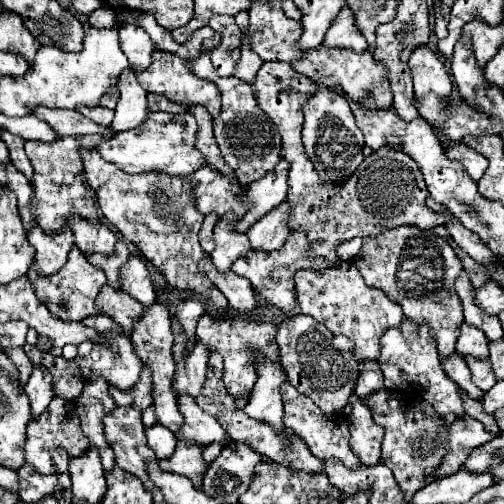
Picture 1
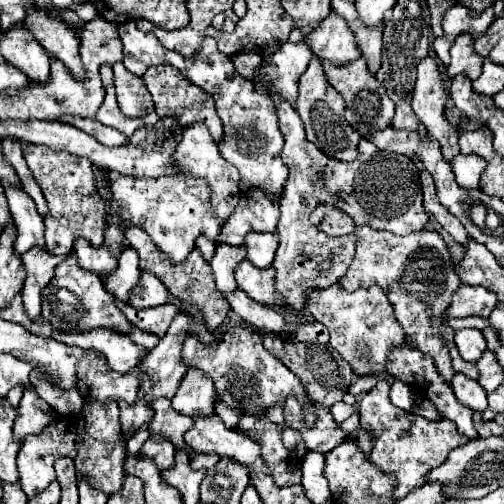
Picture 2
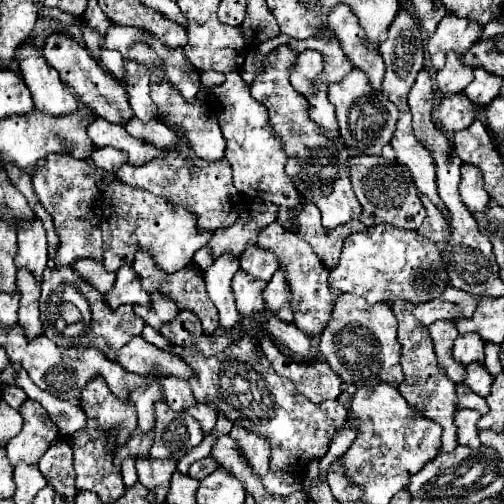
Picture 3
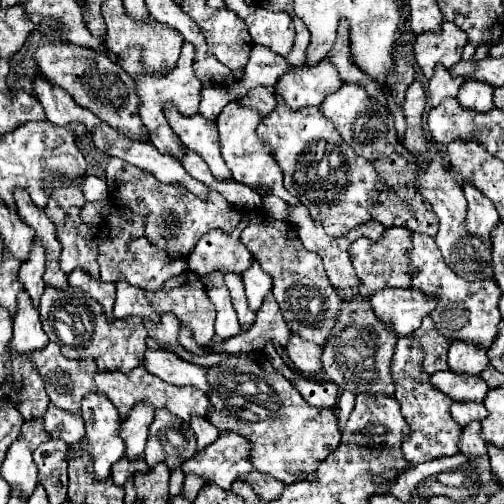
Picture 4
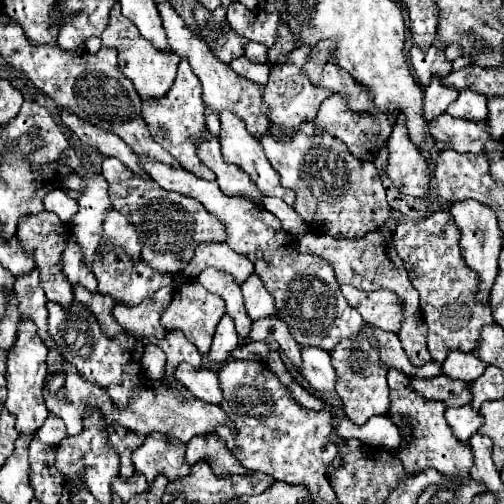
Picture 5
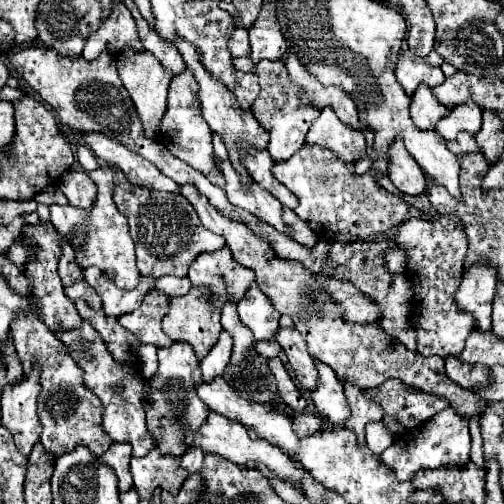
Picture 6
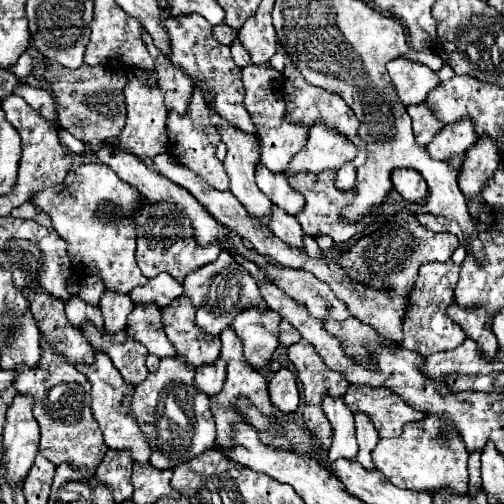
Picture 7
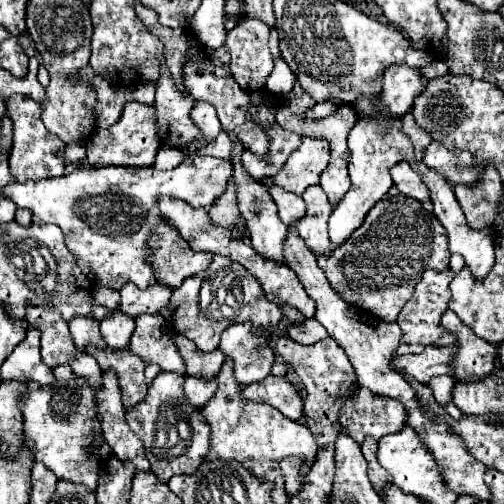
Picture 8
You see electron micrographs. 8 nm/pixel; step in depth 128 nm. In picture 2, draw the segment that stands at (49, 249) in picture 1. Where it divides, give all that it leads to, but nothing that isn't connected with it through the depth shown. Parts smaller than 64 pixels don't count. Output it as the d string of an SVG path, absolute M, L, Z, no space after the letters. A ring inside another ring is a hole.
M32 248L32 252L24 252L22 262L26 268L26 282L22 288L22 298L30 318L40 316L40 292L52 280L56 264L64 260L66 256L52 256L44 248Z

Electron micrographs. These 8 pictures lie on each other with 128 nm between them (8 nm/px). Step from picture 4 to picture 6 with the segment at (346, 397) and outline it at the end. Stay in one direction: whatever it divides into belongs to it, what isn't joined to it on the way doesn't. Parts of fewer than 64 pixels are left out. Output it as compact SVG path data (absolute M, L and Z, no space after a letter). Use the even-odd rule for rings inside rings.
M372 422L366 428L366 440L368 440L368 448L374 454L380 454L380 452L384 452L386 446L394 444L396 436L388 436L388 428L384 428L382 422Z

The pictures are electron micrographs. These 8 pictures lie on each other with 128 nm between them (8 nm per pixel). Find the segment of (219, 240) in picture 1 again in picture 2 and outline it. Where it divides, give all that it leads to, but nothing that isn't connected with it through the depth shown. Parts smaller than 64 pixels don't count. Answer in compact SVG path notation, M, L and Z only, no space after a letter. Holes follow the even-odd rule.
M216 244L216 254L210 260L210 266L214 270L214 282L220 292L232 292L236 288L234 270L236 266L246 258L244 246L228 246L228 244Z

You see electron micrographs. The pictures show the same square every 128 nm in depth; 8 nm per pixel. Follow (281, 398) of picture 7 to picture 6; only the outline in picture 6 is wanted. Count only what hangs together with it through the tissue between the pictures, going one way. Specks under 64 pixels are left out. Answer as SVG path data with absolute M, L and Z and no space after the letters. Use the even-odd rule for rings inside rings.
M272 358L268 360L268 368L270 372L274 374L276 378L276 384L278 384L278 392L280 392L280 398L286 406L290 406L292 410L304 410L308 406L306 398L302 398L302 394L298 392L298 388L294 386L292 378L288 376L284 364L280 362L280 358Z

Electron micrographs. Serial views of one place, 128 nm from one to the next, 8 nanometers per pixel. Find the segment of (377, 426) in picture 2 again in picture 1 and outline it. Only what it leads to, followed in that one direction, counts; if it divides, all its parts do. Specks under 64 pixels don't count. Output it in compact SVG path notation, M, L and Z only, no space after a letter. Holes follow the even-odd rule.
M470 416L458 418L448 432L448 454L442 460L442 466L436 470L436 478L444 478L448 474L456 474L464 460L468 458L472 448L478 448L486 442L490 442L494 436L486 432L486 428L478 422L472 420Z

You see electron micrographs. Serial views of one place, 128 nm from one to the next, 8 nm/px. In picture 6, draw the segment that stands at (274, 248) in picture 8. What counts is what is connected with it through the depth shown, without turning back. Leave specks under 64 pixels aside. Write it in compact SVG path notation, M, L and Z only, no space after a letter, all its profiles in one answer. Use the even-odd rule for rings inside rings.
M180 40L180 44L176 44L176 48L178 48L178 52L182 54L186 66L194 72L196 82L198 82L198 86L200 86L198 96L200 96L200 108L202 108L204 120L208 122L208 126L210 126L214 132L218 132L218 134L224 138L234 168L242 174L242 182L248 184L252 178L250 178L250 174L246 172L246 168L240 164L240 146L238 146L238 144L244 142L244 144L252 144L254 148L266 148L266 146L268 146L268 132L260 126L258 120L254 120L254 116L252 116L250 110L242 110L242 108L240 108L236 96L232 94L230 88L226 88L226 86L222 84L222 80L216 80L210 72L206 72L206 68L202 66L200 54L196 52L196 46L194 46L194 44L188 44L186 40Z

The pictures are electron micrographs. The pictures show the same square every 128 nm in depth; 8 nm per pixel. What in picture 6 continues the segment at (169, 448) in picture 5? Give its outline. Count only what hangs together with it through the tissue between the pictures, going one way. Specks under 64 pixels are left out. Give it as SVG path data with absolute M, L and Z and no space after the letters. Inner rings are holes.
M154 448L142 458L130 460L130 470L134 476L134 488L138 490L140 498L152 498L152 492L160 486L162 490L168 490L176 494L184 480L188 478L188 472L180 466L178 456L160 456L160 450Z

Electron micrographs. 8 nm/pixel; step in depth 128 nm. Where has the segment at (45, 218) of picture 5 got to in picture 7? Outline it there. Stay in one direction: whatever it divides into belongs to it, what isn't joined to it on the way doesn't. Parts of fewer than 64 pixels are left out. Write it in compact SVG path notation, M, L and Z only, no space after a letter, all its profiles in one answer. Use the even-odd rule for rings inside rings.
M24 288L22 294L30 302L30 310L42 336L50 342L54 350L64 354L72 364L94 362L94 350L88 338L82 334L80 328L72 328L72 324L68 324L64 302L48 296L48 292L44 292L42 288L36 288L36 292L32 292L32 288Z

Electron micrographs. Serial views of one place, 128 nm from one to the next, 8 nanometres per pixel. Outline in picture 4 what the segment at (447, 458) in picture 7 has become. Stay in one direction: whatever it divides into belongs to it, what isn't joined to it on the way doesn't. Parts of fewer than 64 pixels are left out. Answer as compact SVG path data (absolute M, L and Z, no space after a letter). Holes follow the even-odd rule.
M454 402L450 412L460 426L466 426L472 420L484 420L488 416L488 410L480 402Z

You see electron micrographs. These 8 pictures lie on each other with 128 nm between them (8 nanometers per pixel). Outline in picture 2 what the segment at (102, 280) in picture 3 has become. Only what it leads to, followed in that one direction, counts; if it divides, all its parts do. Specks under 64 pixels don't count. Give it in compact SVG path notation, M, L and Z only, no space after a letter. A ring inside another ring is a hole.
M76 240L74 254L78 256L78 262L82 268L96 274L110 274L118 266L118 258L114 258L108 252L108 244L102 244L100 248L92 248L88 240Z

